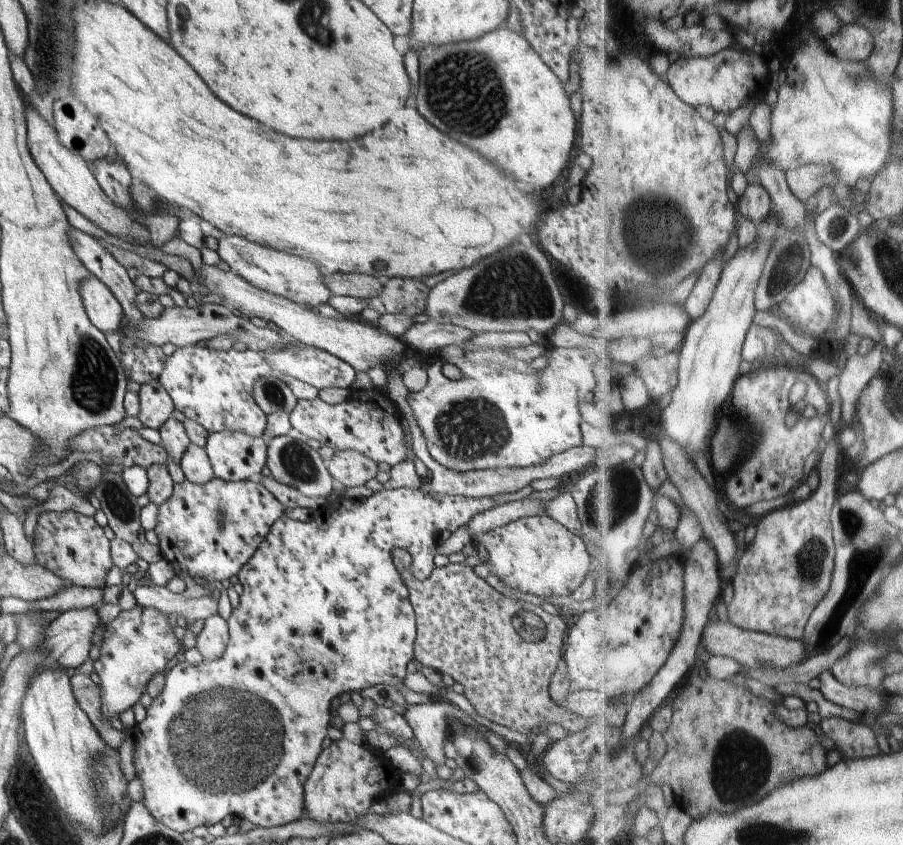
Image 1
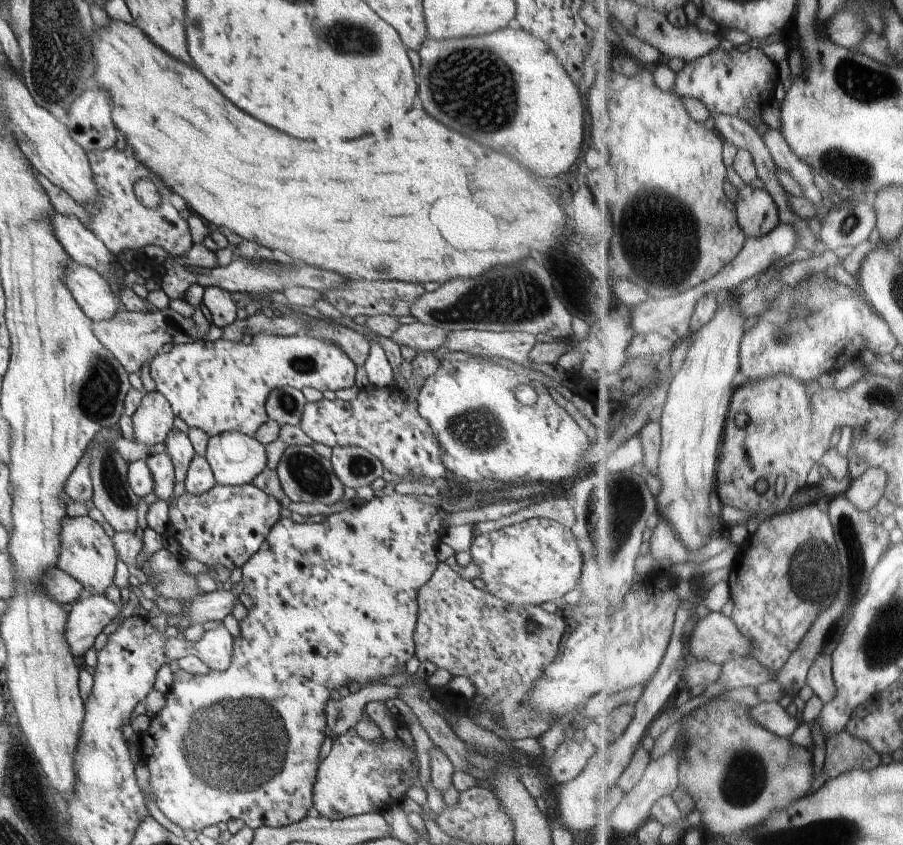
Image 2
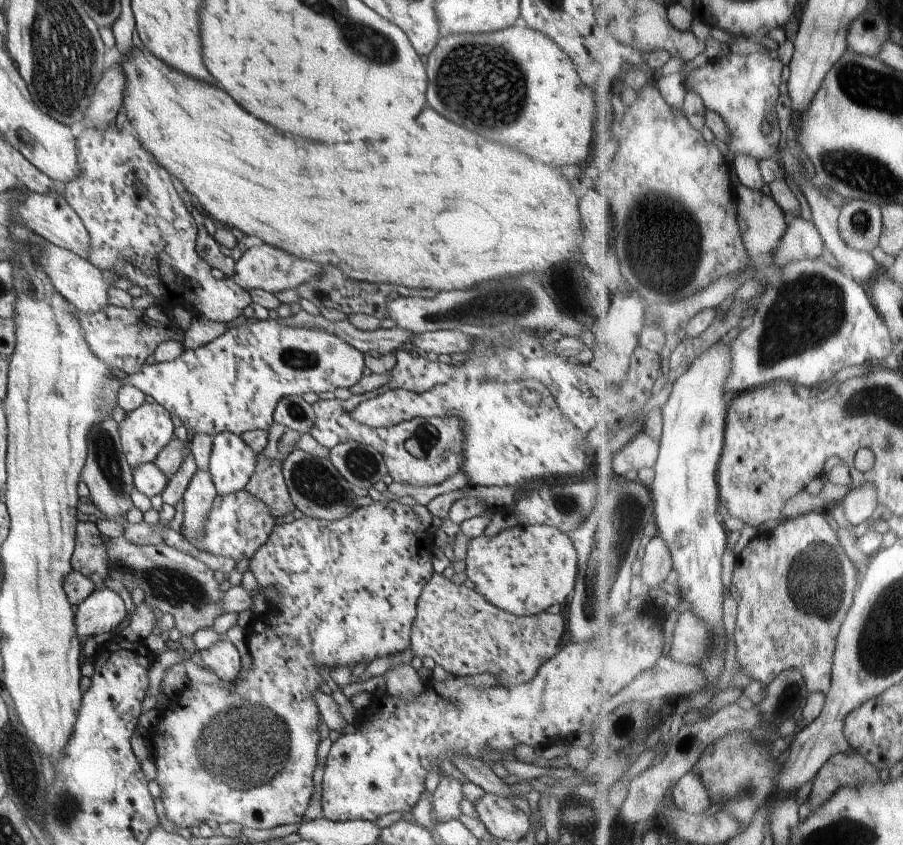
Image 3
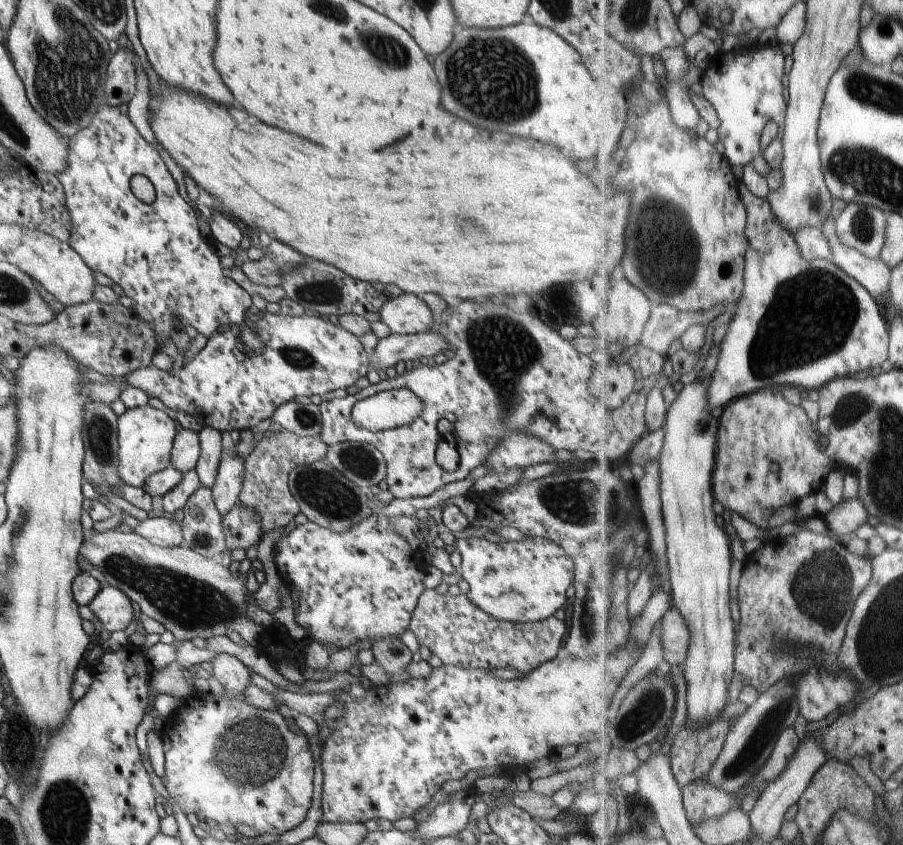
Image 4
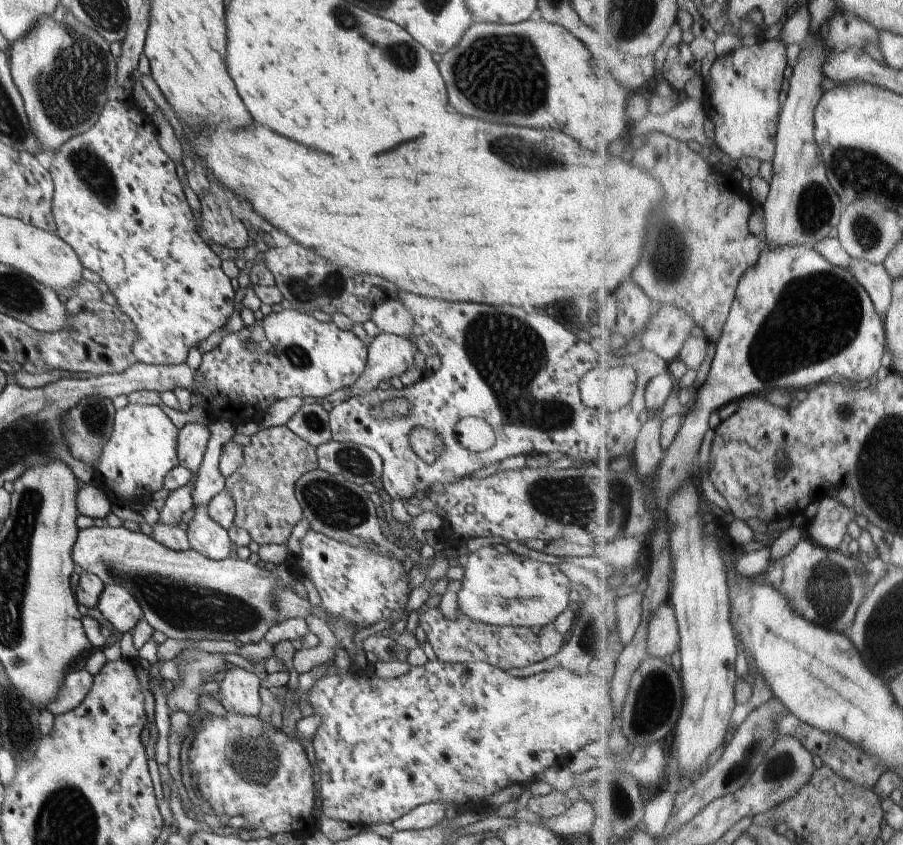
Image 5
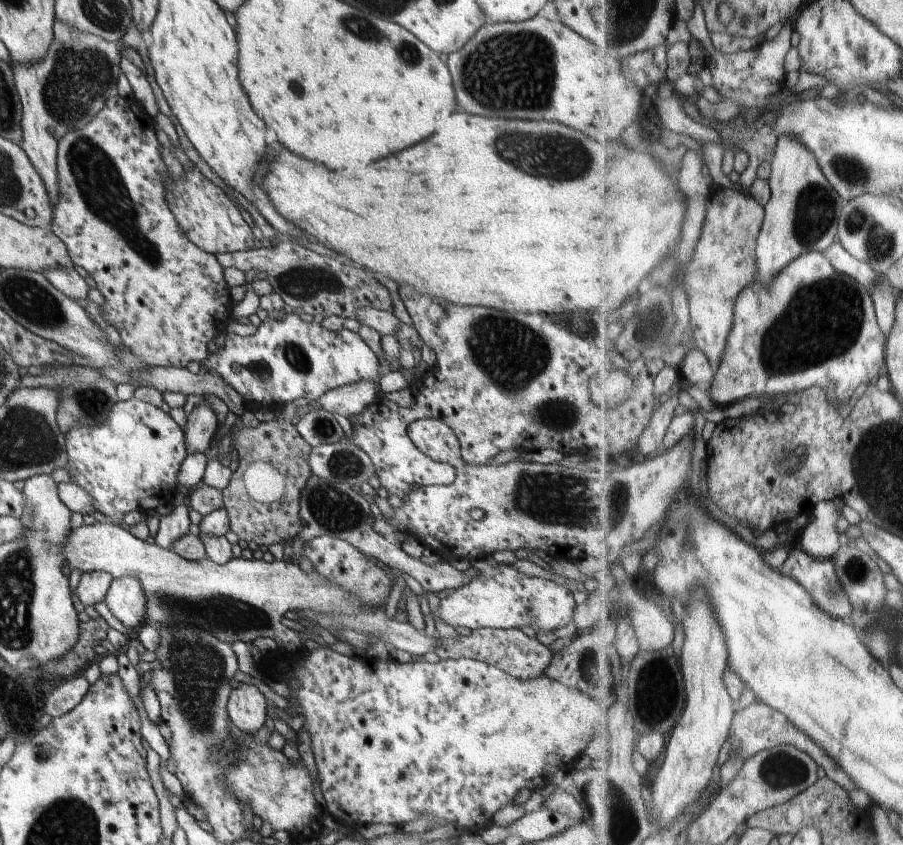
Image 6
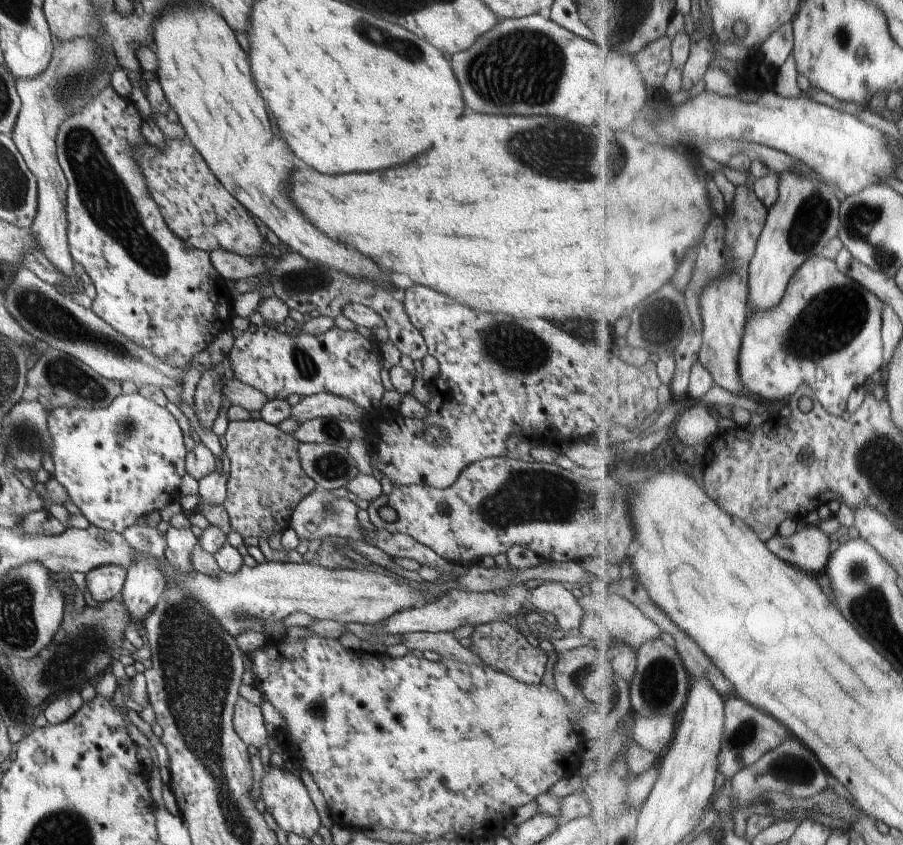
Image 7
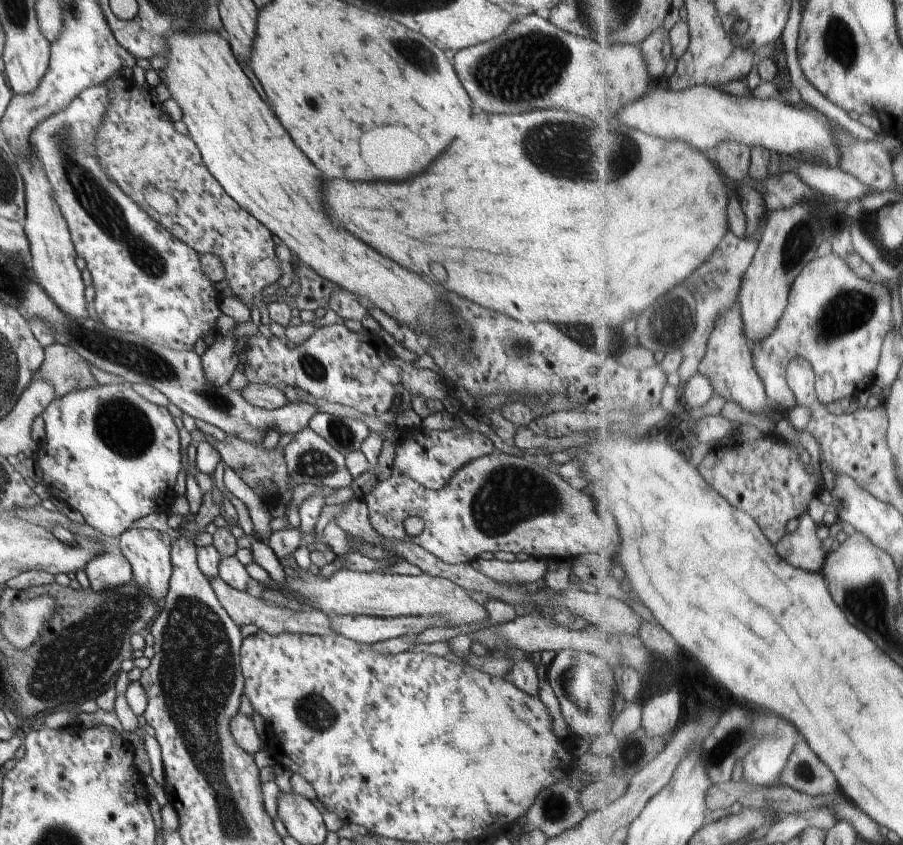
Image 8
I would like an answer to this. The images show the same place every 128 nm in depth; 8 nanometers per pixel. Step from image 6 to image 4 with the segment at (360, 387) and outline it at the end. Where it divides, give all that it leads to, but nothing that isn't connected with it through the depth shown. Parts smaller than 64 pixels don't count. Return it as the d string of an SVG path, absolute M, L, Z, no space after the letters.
M434 330L414 335L392 333L378 342L370 357L370 369L386 371L411 365L416 359L432 357L449 349L445 338Z

